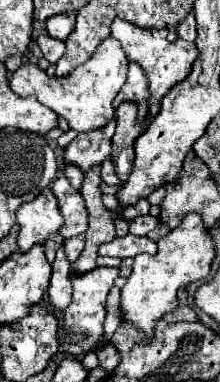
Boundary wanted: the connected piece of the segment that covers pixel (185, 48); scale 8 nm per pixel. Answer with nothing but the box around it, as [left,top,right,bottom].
[112,19,198,115]

